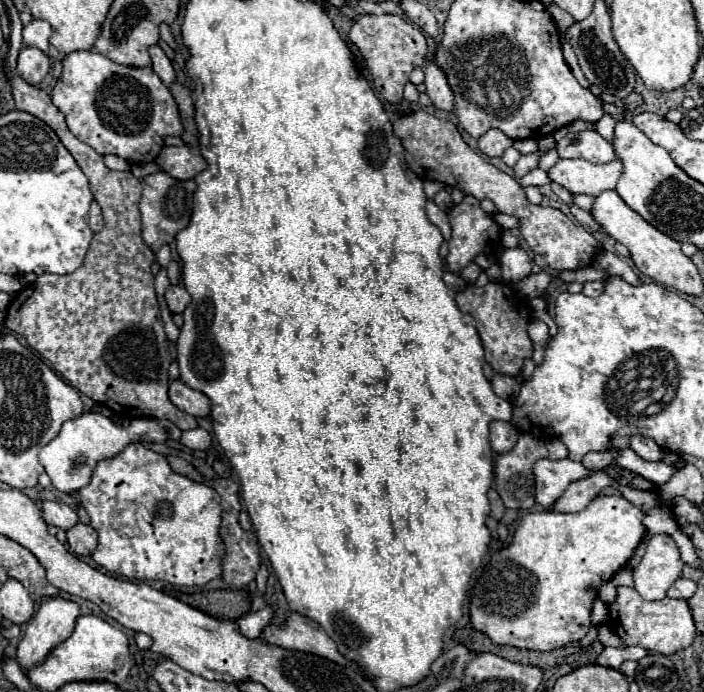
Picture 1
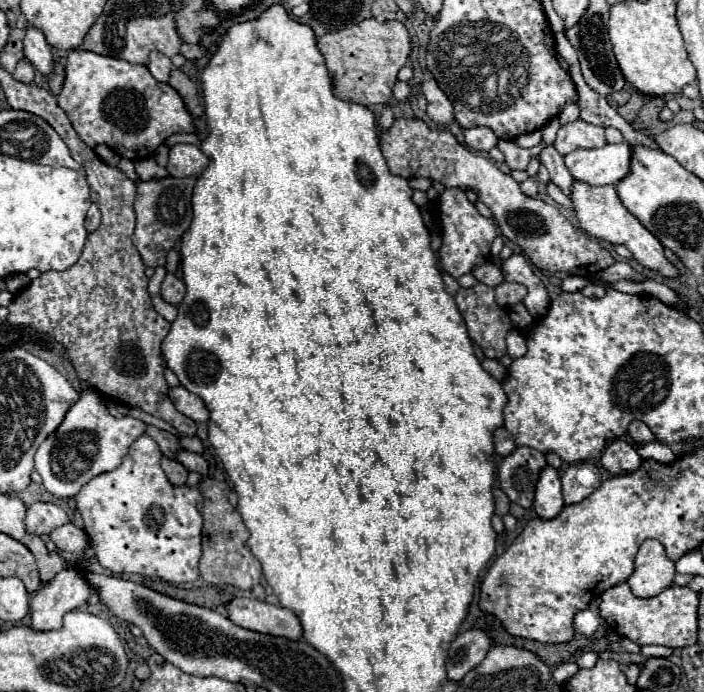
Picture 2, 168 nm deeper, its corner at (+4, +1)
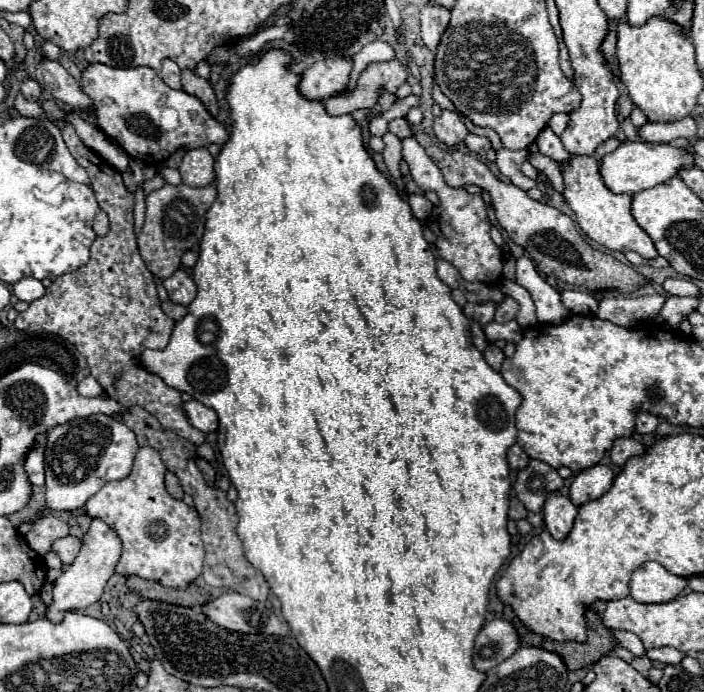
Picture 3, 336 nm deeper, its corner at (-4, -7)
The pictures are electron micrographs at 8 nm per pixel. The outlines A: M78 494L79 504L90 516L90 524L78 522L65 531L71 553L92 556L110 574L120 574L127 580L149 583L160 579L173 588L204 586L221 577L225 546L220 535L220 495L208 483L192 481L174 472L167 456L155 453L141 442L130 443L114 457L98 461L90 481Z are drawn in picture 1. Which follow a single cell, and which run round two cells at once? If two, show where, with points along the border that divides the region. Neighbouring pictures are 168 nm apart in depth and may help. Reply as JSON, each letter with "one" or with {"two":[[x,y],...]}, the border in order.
{"A":{"two":[[89,525],[97,534],[97,544],[91,552],[92,555]]}}

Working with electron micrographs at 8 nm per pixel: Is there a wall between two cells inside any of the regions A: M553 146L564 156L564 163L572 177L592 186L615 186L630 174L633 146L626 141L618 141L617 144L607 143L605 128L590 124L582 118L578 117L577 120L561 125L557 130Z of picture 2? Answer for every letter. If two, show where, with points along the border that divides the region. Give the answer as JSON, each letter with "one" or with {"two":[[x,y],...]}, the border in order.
{"A":{"two":[[606,143],[597,147],[574,149],[564,156]]}}

